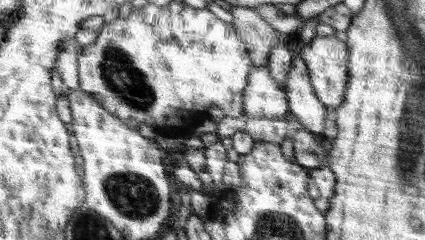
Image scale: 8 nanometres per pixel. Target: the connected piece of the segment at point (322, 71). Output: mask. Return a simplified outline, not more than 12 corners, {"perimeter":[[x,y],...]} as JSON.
{"perimeter":[[315,37],[298,53],[325,106],[344,102],[347,42]]}

